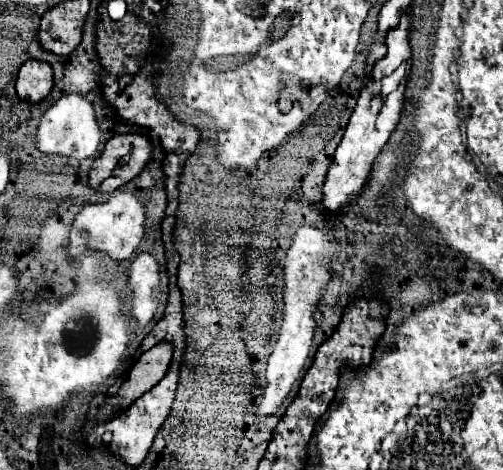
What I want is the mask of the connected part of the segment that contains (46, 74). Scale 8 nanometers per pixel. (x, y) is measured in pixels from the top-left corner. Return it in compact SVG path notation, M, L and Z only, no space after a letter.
M27 61L17 75L17 95L21 101L39 103L49 95L53 87L53 71L47 63L41 61Z

